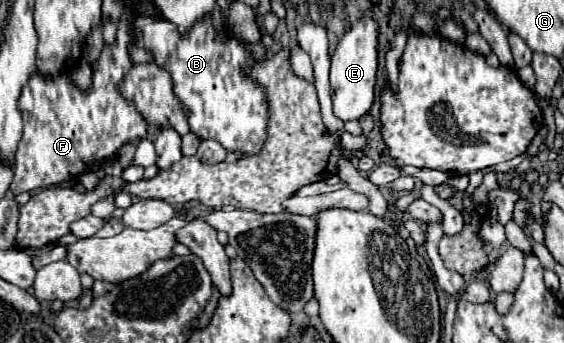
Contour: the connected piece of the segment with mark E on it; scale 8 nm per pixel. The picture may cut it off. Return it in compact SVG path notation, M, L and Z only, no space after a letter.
M364 17L354 23L342 39L338 41L332 53L332 67L330 67L330 85L332 85L332 103L334 115L342 121L360 119L364 113L370 111L374 103L374 87L376 87L376 69L378 69L378 37L380 27L372 17Z

